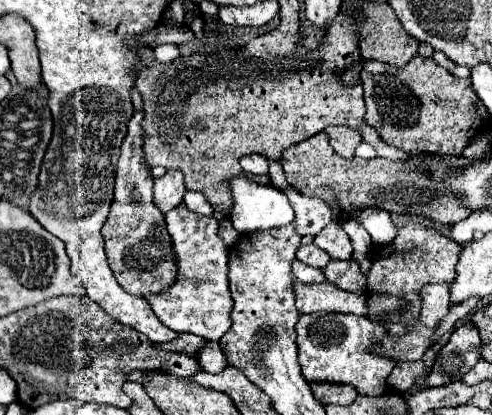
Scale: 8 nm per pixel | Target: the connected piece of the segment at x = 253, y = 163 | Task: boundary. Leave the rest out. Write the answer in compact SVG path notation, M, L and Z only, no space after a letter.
M252 153L252 155L246 155L240 159L240 165L246 173L252 173L252 175L262 175L268 171L268 163L264 161L262 155L258 153Z

